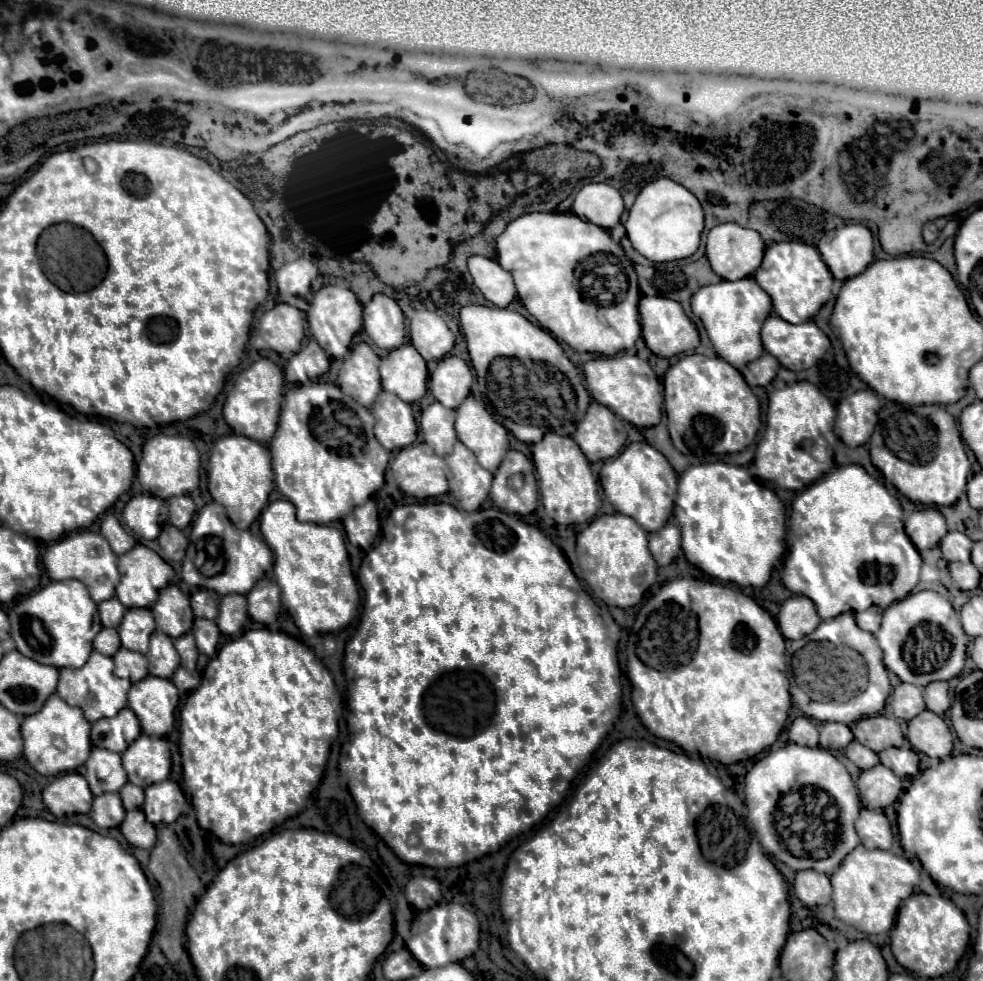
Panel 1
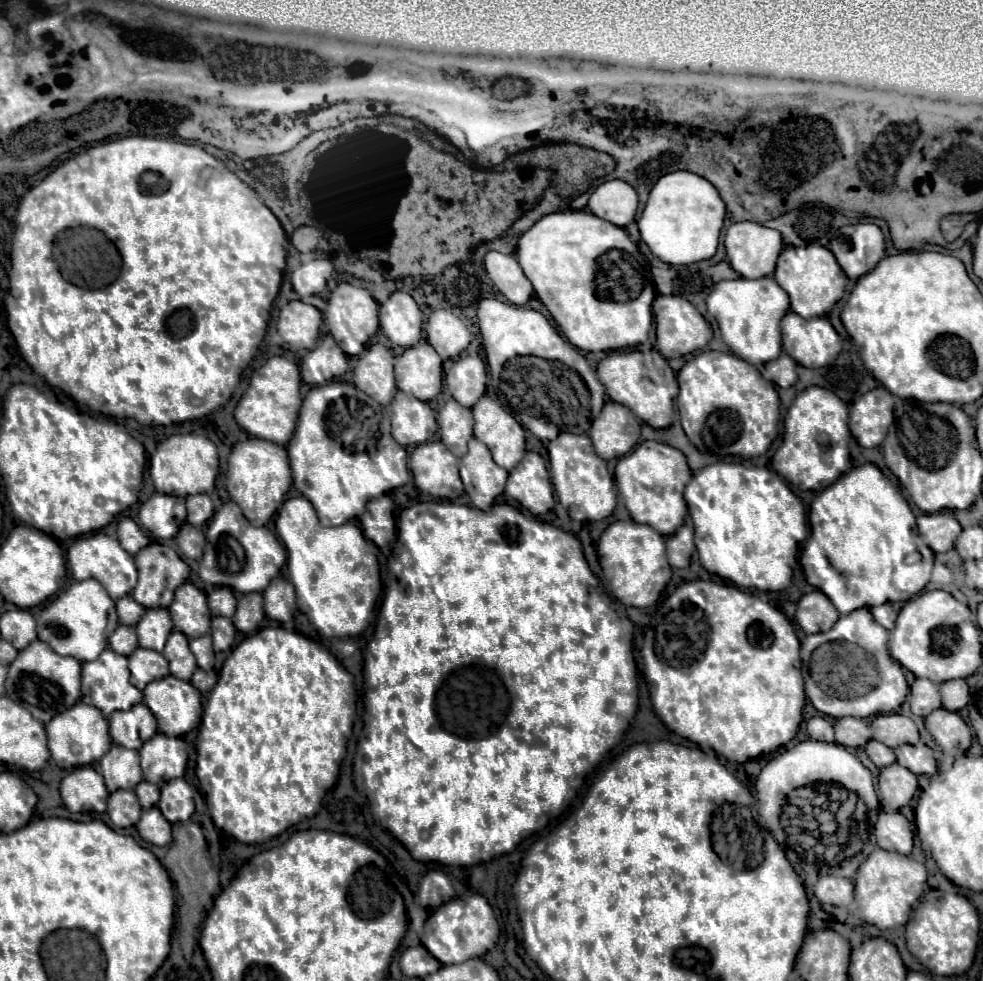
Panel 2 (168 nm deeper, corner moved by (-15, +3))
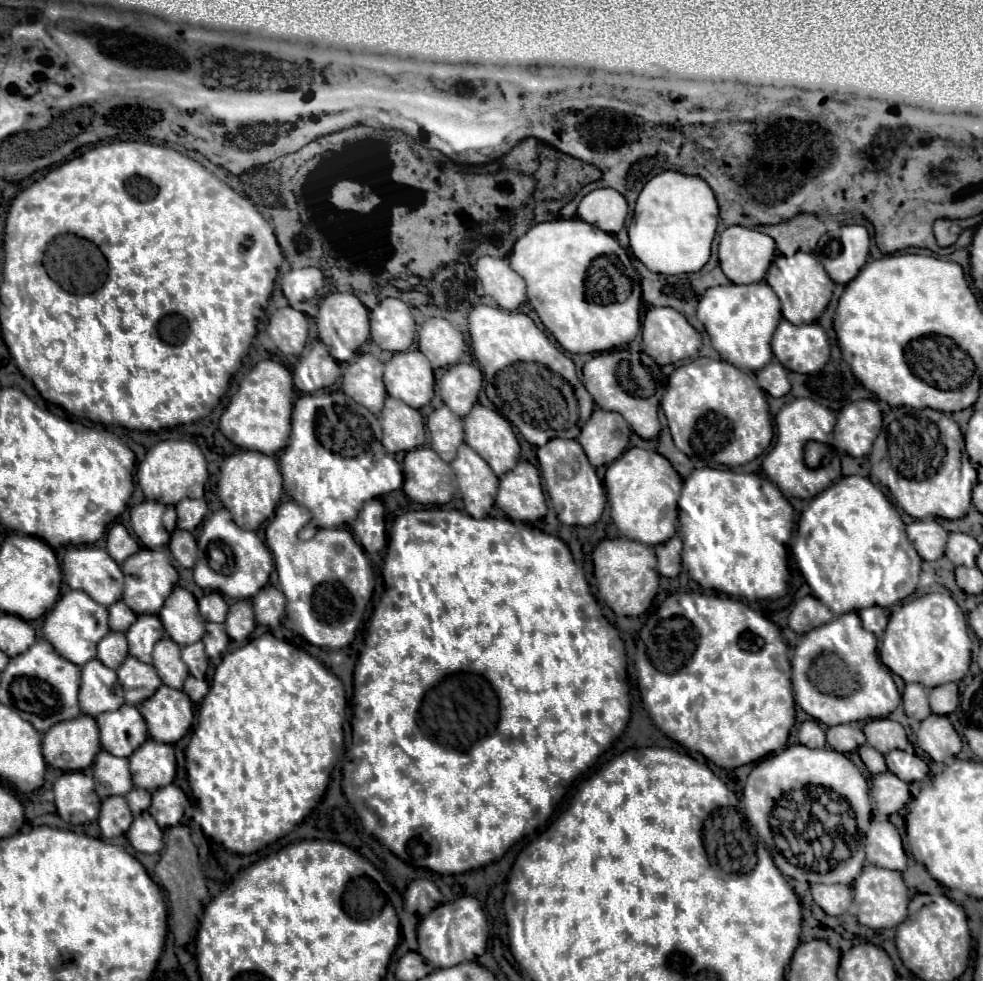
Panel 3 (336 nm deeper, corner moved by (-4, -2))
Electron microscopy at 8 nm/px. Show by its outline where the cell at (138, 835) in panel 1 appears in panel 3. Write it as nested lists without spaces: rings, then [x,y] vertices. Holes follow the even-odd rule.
[[[148,811],[140,813],[132,821],[126,837],[132,843],[132,847],[140,853],[158,853],[164,847],[162,829],[158,827],[158,823],[154,821],[154,817]]]

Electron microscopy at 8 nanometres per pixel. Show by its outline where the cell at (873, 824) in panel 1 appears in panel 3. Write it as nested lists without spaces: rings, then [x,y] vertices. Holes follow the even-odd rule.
[[[890,821],[872,823],[866,833],[866,859],[892,871],[904,871],[908,865],[898,829]]]

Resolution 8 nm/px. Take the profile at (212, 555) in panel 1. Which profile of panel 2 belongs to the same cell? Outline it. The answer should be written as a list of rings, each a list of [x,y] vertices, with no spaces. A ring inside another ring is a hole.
[[[225,502],[223,508],[209,520],[207,546],[199,562],[199,576],[207,584],[229,586],[237,592],[263,592],[267,584],[279,576],[287,562],[287,550],[265,526],[251,526],[235,502]]]

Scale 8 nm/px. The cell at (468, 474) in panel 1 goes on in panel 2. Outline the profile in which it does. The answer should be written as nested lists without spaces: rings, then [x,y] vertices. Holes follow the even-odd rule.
[[[473,436],[469,440],[469,452],[461,458],[461,462],[471,472],[473,486],[477,492],[475,496],[471,496],[473,506],[479,510],[491,510],[495,498],[499,494],[503,494],[503,490],[505,490],[509,472],[505,468],[497,466],[491,458],[489,448]]]

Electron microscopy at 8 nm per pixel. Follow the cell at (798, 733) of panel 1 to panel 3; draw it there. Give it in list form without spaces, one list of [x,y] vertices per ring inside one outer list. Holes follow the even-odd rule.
[[[804,721],[798,737],[806,747],[826,747],[826,733],[818,721]]]

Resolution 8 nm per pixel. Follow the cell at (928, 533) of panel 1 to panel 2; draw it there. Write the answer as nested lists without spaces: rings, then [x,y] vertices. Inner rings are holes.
[[[935,512],[935,514],[923,514],[917,518],[919,534],[923,542],[933,552],[947,552],[955,546],[955,540],[959,532],[963,530],[961,524],[955,520],[949,512]]]

